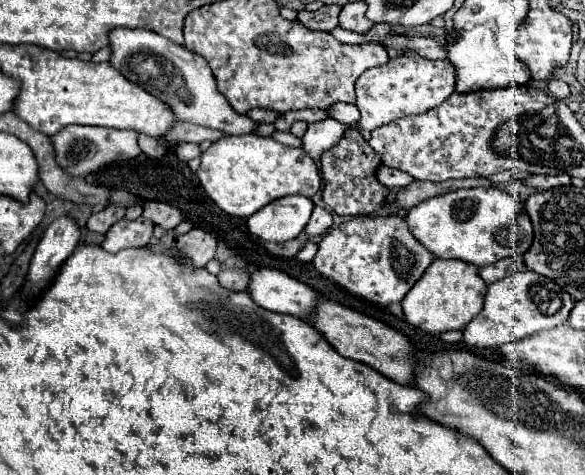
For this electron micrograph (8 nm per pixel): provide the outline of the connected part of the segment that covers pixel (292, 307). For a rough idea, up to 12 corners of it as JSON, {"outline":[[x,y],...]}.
{"outline":[[280,270],[250,272],[246,292],[264,310],[306,318],[316,292]]}

